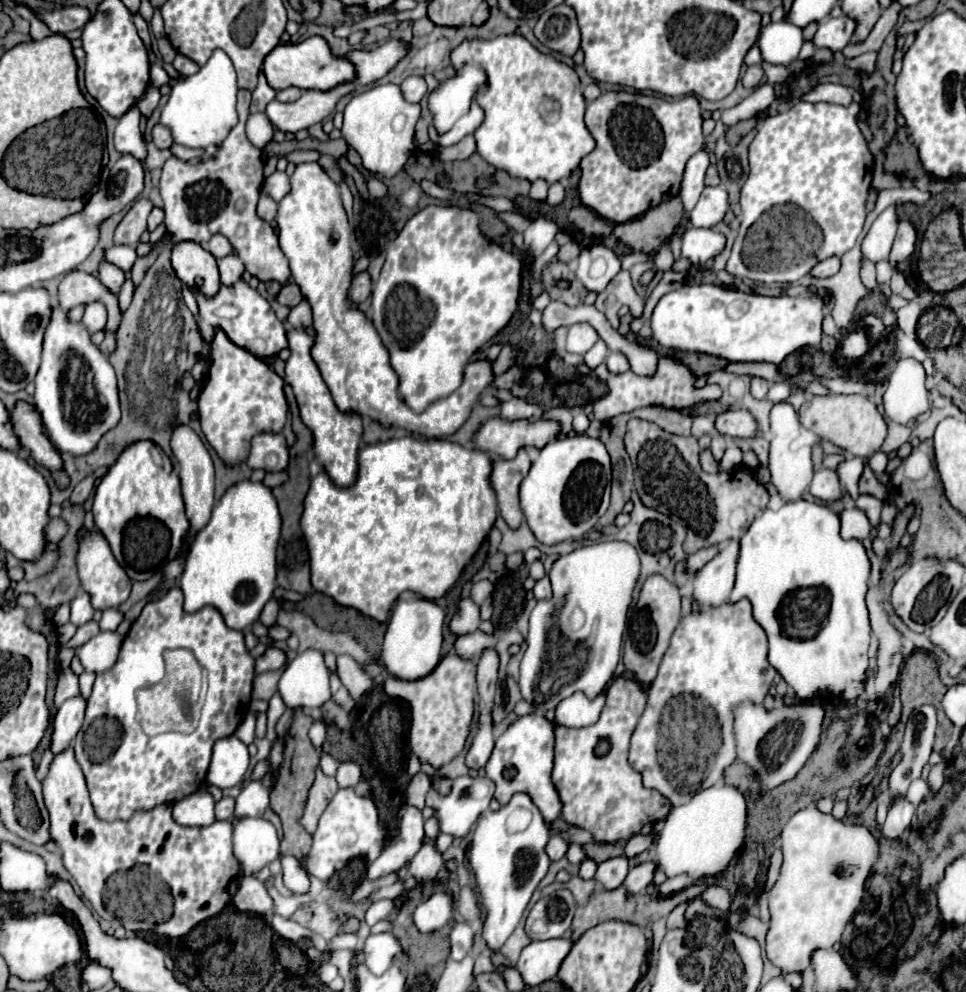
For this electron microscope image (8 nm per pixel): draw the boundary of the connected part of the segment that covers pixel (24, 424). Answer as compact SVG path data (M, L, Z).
M18 403L10 417L14 423L14 433L20 437L22 449L28 451L40 465L48 467L54 473L56 483L60 487L66 487L68 477L62 469L62 461L60 461L58 453L52 449L52 443L48 441L48 437L44 433L40 413L36 409L32 409L28 403Z

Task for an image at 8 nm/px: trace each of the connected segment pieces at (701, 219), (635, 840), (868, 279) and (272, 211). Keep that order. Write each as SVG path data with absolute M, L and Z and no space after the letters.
M706 187L690 213L694 227L714 227L728 211L728 193L722 187Z
M656 821L656 823L652 825L652 831L650 831L648 835L634 835L634 837L628 841L628 845L626 845L626 855L628 855L628 857L634 857L634 855L640 855L640 853L648 851L648 849L656 843L656 839L658 839L662 827L664 827L664 821Z
M864 261L864 265L862 265L862 283L864 283L864 287L868 289L868 291L872 291L872 289L876 289L876 269L874 269L874 263L872 261Z
M260 191L258 215L260 215L264 221L272 221L272 219L276 217L276 209L278 209L278 203L276 203L266 191Z

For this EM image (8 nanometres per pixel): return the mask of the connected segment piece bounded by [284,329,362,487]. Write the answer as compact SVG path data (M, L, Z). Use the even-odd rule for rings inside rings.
M288 331L288 347L292 353L286 361L284 379L292 385L300 407L300 417L314 435L314 461L324 467L324 471L332 477L332 481L336 481L336 485L348 487L352 485L352 481L356 481L356 457L362 441L362 419L356 413L340 413L334 405L330 389L310 355L312 341L312 335L308 335L306 331Z

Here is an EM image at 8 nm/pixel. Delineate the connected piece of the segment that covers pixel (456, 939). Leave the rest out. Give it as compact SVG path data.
M458 921L450 933L450 945L452 945L452 951L450 951L450 957L454 961L462 961L470 949L472 949L472 939L474 939L474 931L468 923L464 921Z

